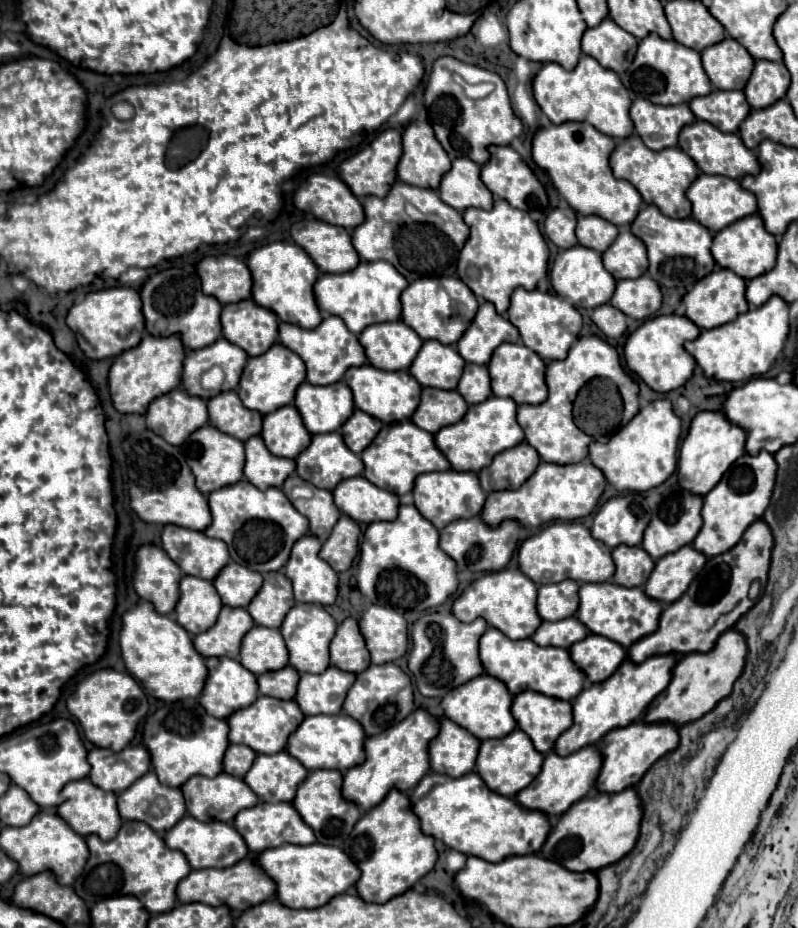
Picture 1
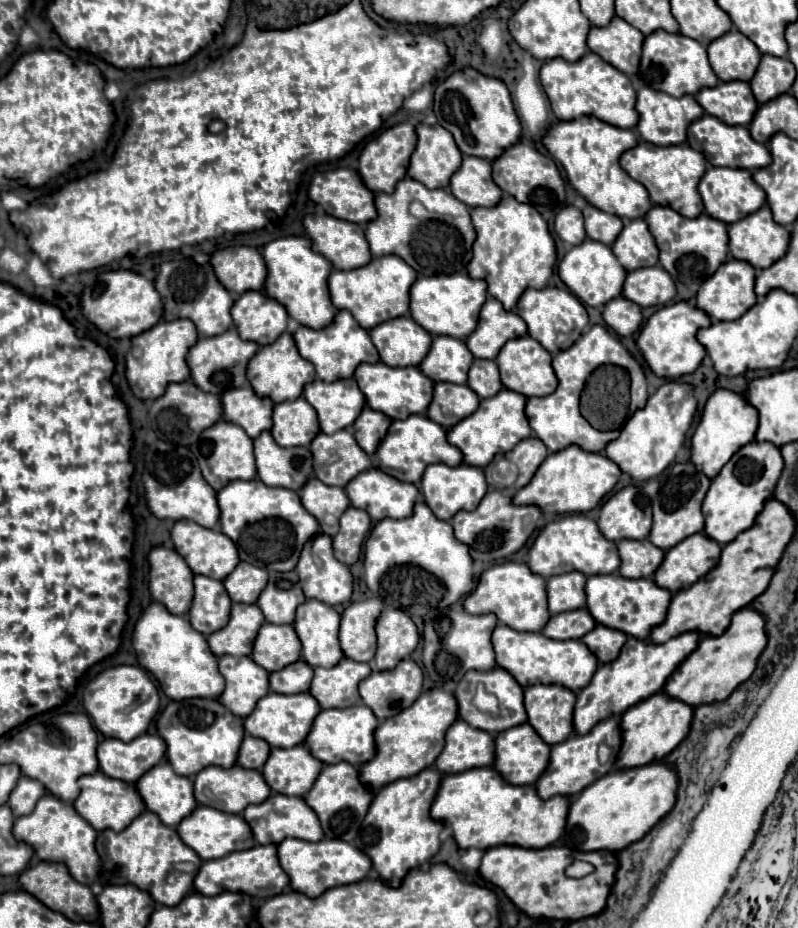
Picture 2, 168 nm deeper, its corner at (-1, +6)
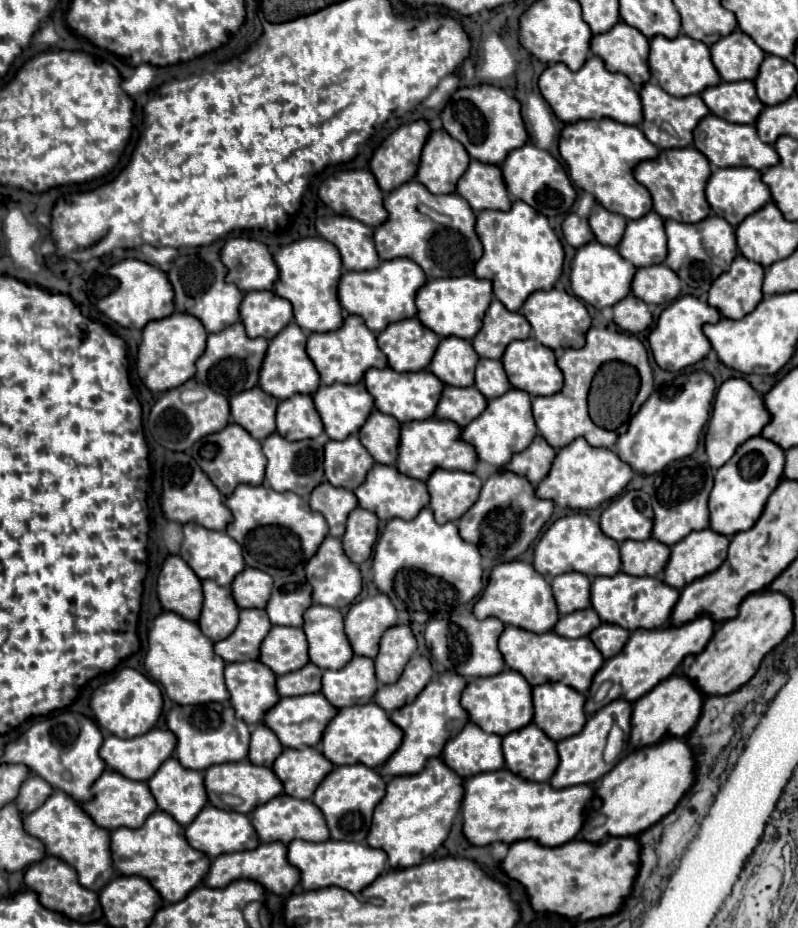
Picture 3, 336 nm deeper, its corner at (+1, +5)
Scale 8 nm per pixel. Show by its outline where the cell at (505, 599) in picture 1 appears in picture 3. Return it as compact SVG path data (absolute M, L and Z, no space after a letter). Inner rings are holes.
M508 561L508 563L496 565L472 613L476 619L498 617L506 625L514 625L532 633L552 631L552 625L556 625L556 617L560 617L550 585L540 573L534 571L530 563L524 563L524 561Z

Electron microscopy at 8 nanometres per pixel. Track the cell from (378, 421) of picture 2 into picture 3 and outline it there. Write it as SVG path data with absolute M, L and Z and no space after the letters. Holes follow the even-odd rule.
M372 411L358 431L360 443L368 449L372 459L380 465L394 465L396 441L400 437L400 423L386 413Z

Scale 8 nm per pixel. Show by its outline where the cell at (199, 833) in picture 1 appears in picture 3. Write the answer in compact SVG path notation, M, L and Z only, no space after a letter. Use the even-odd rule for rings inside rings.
M206 805L198 815L196 819L186 827L186 839L188 843L206 853L208 857L218 857L218 855L224 855L224 853L234 853L234 851L248 851L248 849L256 849L258 847L258 837L256 837L256 831L252 829L252 823L248 819L248 815L242 815L242 813L228 813L228 811L222 811L222 809L216 809L212 805Z

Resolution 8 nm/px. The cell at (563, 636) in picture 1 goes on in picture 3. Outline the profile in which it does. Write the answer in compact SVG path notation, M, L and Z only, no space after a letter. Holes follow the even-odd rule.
M592 607L562 615L558 619L558 623L554 625L554 633L568 637L568 639L578 639L578 637L586 637L588 633L592 633L592 629L596 629L600 625L600 617L596 615L596 611Z

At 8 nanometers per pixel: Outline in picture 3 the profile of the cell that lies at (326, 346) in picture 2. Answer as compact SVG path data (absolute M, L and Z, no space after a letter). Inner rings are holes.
M346 315L344 325L336 331L328 333L310 333L308 343L306 343L306 353L316 365L322 385L332 385L332 383L358 383L366 369L376 367L384 369L388 365L386 355L380 351L374 333L364 325L364 319L358 315Z

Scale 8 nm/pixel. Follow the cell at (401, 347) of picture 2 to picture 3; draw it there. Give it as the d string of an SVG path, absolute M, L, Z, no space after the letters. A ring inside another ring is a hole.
M416 317L390 323L378 333L378 347L386 353L388 365L400 373L426 369L438 345L438 335L424 327Z

